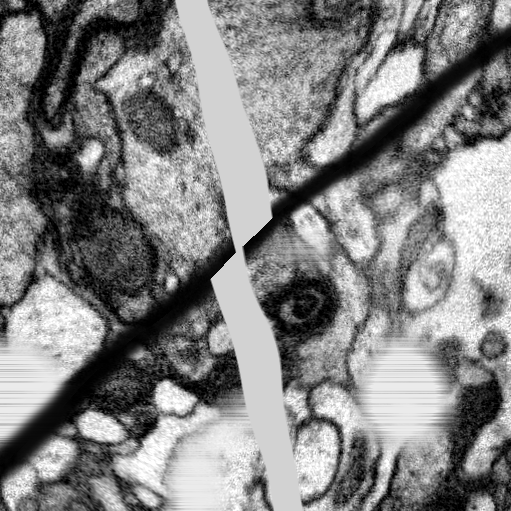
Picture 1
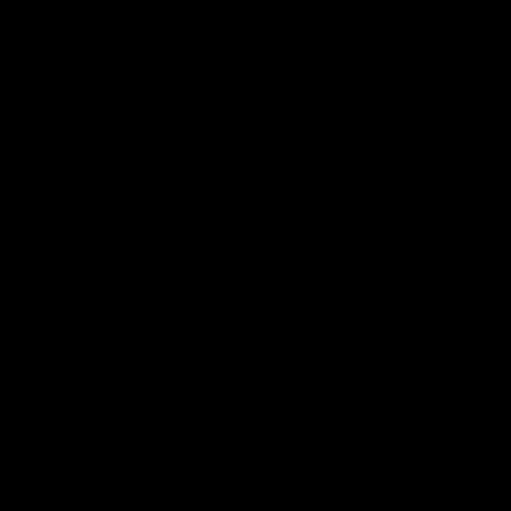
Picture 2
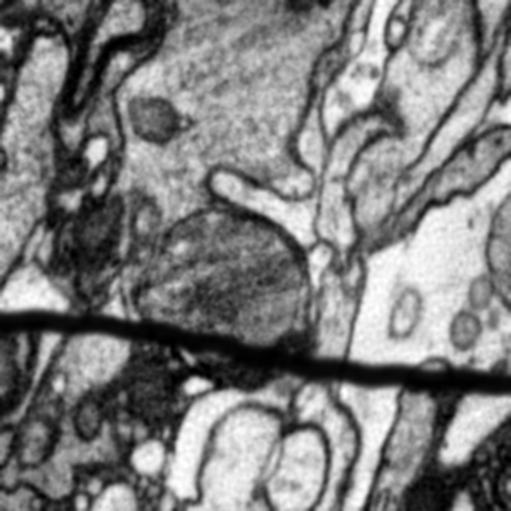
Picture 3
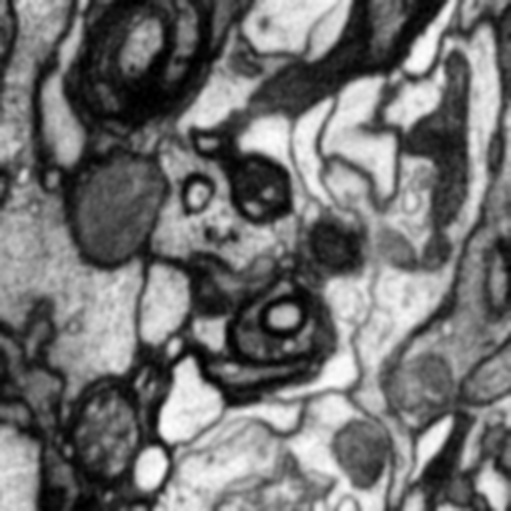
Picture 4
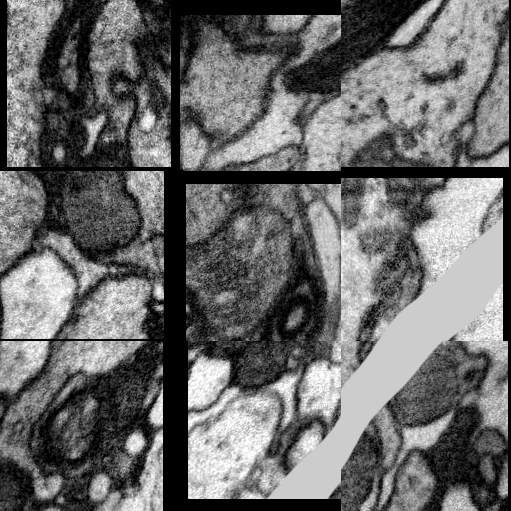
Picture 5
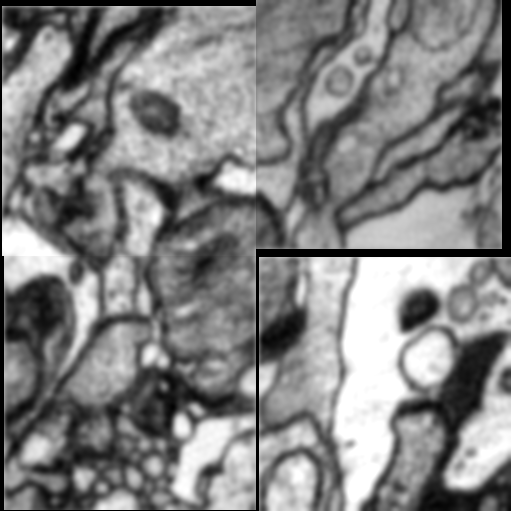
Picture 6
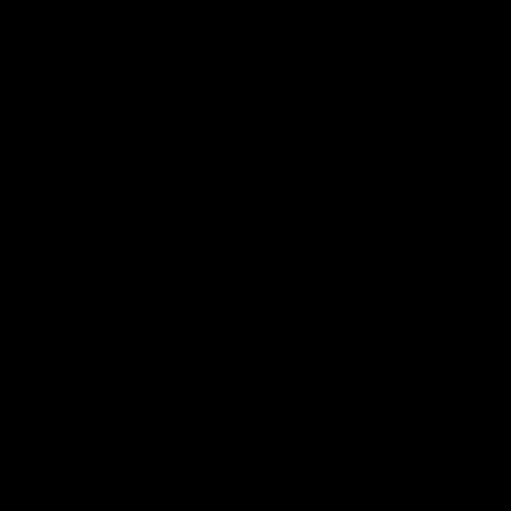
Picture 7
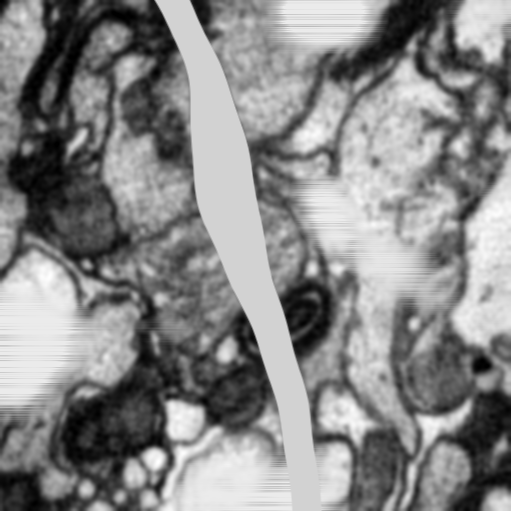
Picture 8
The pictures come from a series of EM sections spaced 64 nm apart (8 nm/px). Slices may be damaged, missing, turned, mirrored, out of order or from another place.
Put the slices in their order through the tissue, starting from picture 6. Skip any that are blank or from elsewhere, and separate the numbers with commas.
6, 3, 1, 8, 5, 4

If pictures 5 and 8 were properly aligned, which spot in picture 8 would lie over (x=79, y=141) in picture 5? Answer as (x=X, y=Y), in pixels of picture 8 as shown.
(x=54, y=160)

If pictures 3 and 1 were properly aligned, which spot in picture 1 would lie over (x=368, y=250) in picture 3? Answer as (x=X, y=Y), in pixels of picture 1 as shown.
(x=366, y=203)

